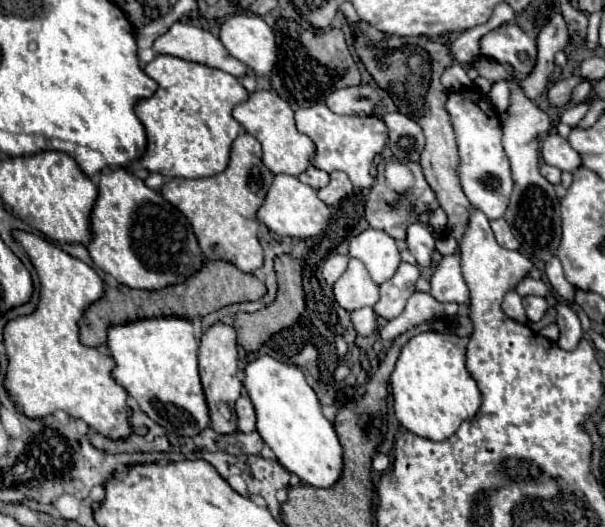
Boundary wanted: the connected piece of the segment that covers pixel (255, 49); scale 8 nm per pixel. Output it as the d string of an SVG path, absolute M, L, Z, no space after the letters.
M228 16L220 26L220 42L234 58L248 64L256 74L270 76L270 68L276 62L276 42L272 28L260 16Z

